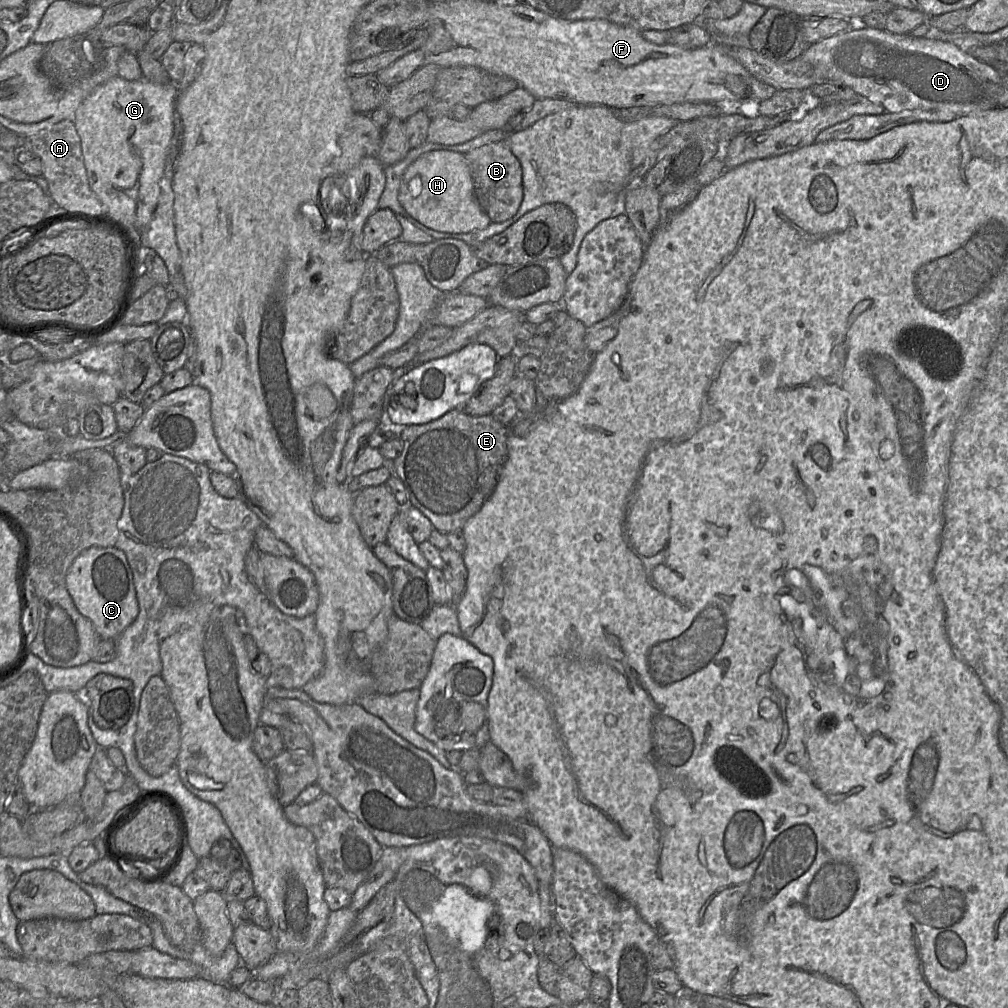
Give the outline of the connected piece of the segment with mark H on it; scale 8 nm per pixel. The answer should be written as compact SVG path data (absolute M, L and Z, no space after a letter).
M436 150L417 158L403 175L398 200L411 217L439 232L469 233L491 223L476 200L469 164L461 152Z

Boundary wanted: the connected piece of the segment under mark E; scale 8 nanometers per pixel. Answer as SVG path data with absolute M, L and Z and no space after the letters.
M462 408L453 409L426 424L397 428L403 442L403 451L390 464L393 474L405 485L409 502L419 509L434 528L449 533L461 530L469 518L476 514L494 492L501 471L508 458L508 436L511 425L505 425L492 415L471 416Z

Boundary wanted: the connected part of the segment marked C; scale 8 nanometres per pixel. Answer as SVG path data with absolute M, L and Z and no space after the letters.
M115 547L83 550L70 565L65 584L77 610L91 621L101 639L116 639L138 615L132 570L124 552Z

